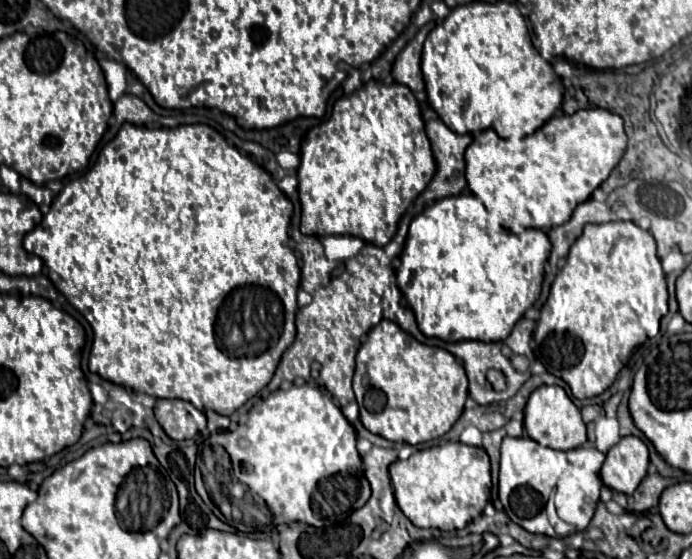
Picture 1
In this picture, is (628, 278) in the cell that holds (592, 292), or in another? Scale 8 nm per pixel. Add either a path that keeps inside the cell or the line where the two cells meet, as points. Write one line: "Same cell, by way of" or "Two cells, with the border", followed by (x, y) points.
Same cell, by way of (610, 288)

